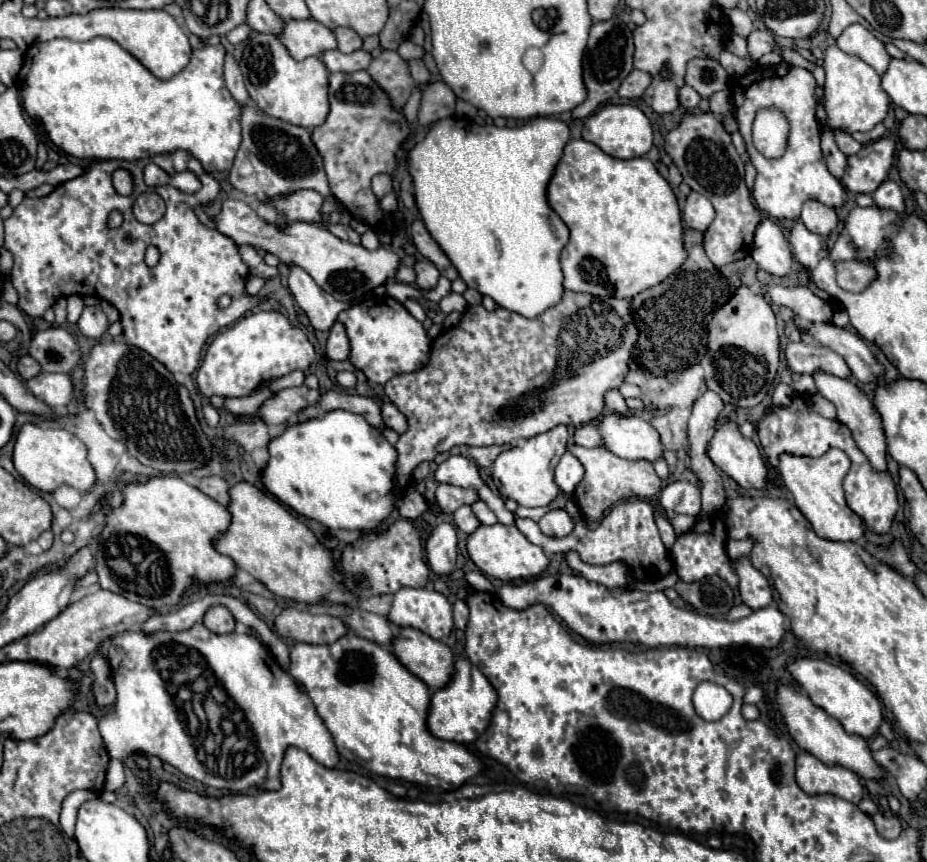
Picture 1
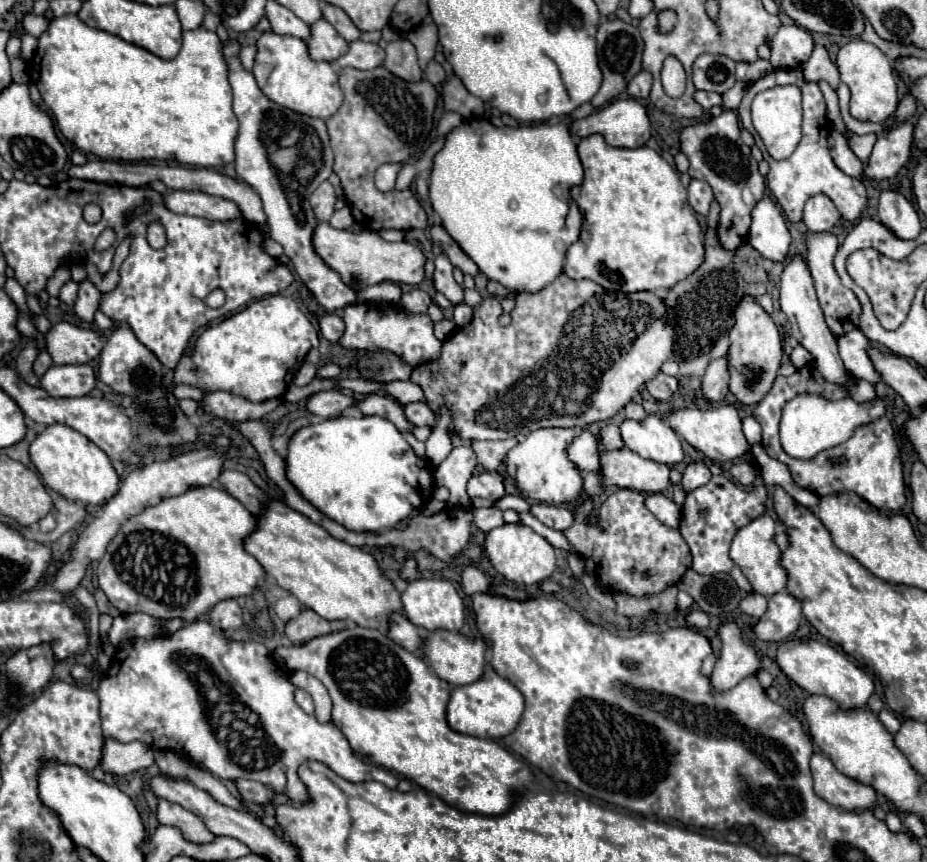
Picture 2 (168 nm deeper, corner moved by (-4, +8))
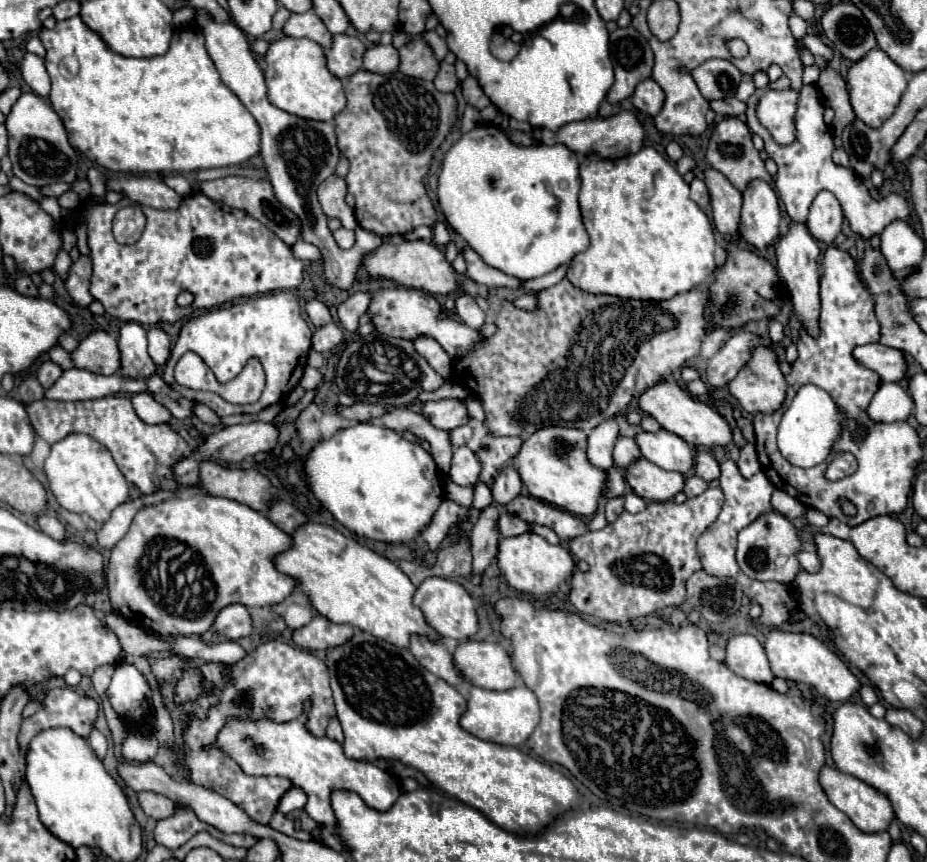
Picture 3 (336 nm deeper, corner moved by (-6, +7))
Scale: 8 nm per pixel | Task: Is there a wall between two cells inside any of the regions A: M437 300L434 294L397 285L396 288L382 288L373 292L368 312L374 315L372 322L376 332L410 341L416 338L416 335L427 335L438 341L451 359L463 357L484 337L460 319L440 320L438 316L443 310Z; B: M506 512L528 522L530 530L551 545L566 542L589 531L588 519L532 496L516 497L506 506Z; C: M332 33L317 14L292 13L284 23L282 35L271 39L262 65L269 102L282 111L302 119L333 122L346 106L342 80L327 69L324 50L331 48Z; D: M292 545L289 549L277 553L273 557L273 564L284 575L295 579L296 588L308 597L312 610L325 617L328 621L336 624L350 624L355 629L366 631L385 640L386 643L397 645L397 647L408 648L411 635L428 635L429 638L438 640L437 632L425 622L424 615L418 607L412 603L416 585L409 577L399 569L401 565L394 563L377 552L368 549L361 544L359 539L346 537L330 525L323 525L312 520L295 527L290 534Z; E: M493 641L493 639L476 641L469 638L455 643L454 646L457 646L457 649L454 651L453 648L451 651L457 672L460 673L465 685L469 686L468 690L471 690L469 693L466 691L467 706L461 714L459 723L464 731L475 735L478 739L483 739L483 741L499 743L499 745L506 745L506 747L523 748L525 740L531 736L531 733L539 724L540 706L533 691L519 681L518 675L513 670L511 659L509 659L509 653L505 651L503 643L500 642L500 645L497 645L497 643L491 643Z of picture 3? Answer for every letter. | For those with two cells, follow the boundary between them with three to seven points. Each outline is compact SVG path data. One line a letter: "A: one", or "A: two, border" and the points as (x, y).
A: one
B: two, border (528, 522), (532, 521), (548, 526), (561, 542)
C: two, border (282, 35), (310, 38), (323, 50)
D: one
E: two, border (519, 681), (504, 690), (488, 689), (475, 685), (469, 686)

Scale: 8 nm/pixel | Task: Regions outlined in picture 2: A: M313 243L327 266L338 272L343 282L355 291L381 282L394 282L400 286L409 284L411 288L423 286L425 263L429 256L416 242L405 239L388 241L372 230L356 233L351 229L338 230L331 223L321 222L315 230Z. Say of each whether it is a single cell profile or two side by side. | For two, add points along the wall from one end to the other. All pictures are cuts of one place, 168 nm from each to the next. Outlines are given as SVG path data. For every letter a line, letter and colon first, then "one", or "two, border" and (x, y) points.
A: one

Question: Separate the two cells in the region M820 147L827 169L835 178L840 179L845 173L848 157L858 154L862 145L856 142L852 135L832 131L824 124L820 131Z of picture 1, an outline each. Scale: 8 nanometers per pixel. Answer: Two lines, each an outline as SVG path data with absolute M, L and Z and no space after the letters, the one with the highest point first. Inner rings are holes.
M825 124L821 126L820 147L825 157L827 169L835 178L840 179L845 173L848 157L839 150L835 143L834 131Z
M834 131L834 136L835 143L845 156L851 157L853 154L858 154L859 150L861 150L862 145L856 142L852 135L841 131Z

